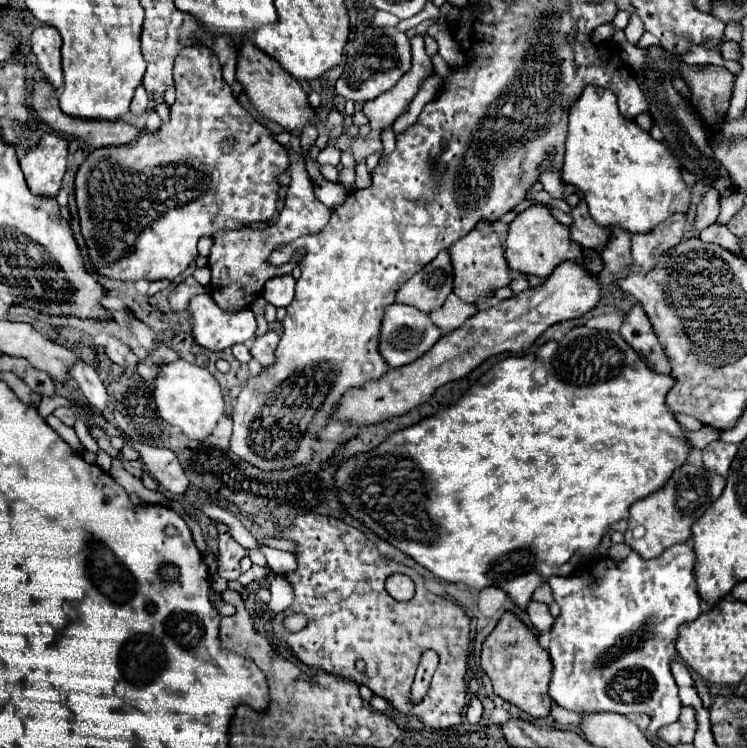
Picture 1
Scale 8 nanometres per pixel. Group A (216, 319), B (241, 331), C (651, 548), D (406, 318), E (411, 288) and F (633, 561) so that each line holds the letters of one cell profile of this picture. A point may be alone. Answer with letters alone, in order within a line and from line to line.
A B
C
D
E
F

